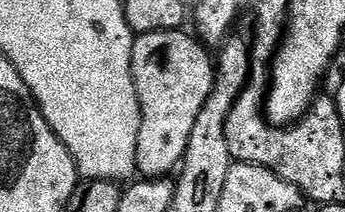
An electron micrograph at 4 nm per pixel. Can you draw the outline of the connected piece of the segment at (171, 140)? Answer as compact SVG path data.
M180 29L145 33L138 36L133 45L131 76L141 109L135 169L145 179L170 176L182 164L189 133L193 133L197 113L201 113L201 105L205 105L215 80L208 48L194 34L185 32Z

